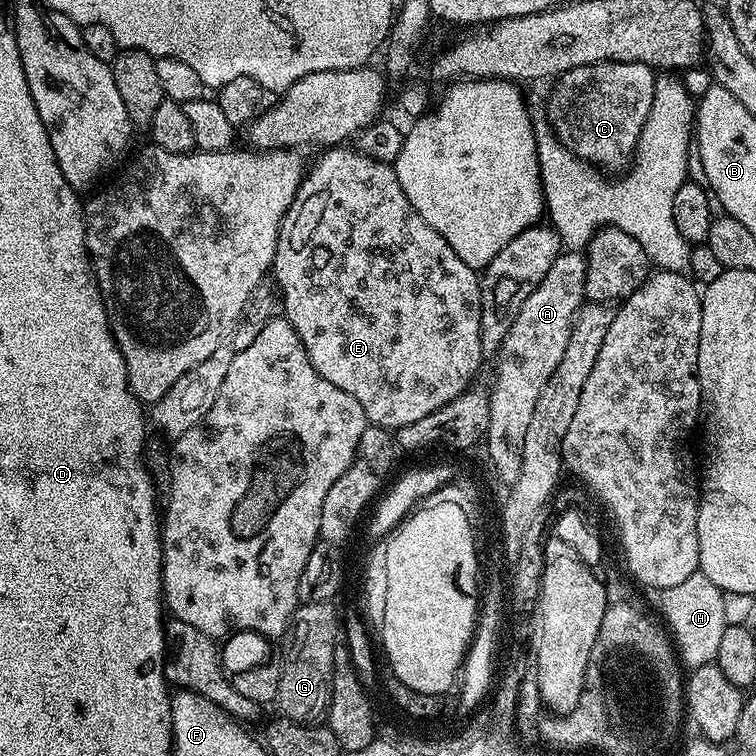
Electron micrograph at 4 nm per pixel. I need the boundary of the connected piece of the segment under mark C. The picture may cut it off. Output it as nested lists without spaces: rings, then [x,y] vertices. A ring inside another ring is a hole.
[[[613,60],[590,66],[578,66],[574,70],[564,72],[551,85],[552,93],[548,96],[548,120],[556,131],[555,139],[562,146],[566,146],[568,152],[574,153],[577,160],[593,165],[608,174],[623,173],[631,165],[632,157],[636,155],[642,126],[654,102],[654,86],[657,79],[657,73],[644,64]]]

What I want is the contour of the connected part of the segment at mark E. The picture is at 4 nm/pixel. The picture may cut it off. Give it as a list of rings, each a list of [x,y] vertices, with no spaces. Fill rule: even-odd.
[[[332,146],[320,156],[316,165],[307,169],[300,188],[296,191],[296,200],[280,223],[280,233],[276,243],[274,262],[270,269],[271,279],[282,297],[282,312],[294,326],[314,370],[326,378],[326,382],[334,382],[338,390],[346,390],[362,406],[369,425],[398,430],[402,426],[410,426],[410,422],[418,422],[418,418],[426,418],[426,414],[434,414],[446,402],[469,391],[473,387],[472,379],[480,368],[480,359],[485,359],[480,337],[480,276],[477,269],[466,266],[454,250],[450,250],[450,242],[434,230],[410,206],[402,185],[398,183],[398,174],[391,163],[383,164],[364,152],[355,152],[352,146]]]

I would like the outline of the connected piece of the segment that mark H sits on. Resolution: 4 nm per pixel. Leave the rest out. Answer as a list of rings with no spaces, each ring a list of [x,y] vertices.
[[[698,570],[678,586],[661,589],[658,596],[681,663],[689,669],[713,663],[719,640],[727,628],[724,620],[724,593],[721,589]]]

